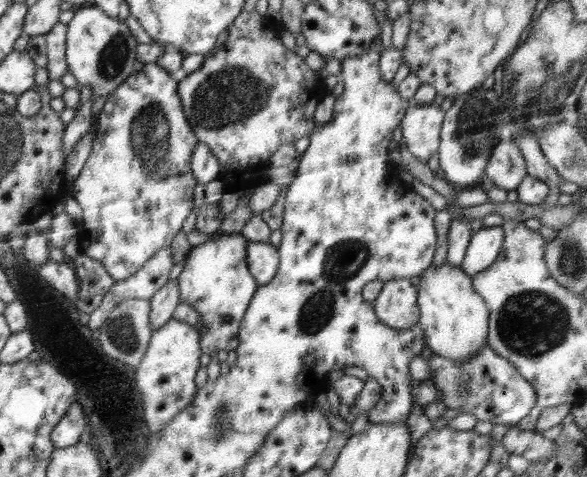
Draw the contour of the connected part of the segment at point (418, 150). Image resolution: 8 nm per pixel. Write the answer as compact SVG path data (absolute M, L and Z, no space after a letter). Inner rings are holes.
M432 103L409 106L399 126L406 148L421 161L427 162L439 149L441 124L445 111Z

